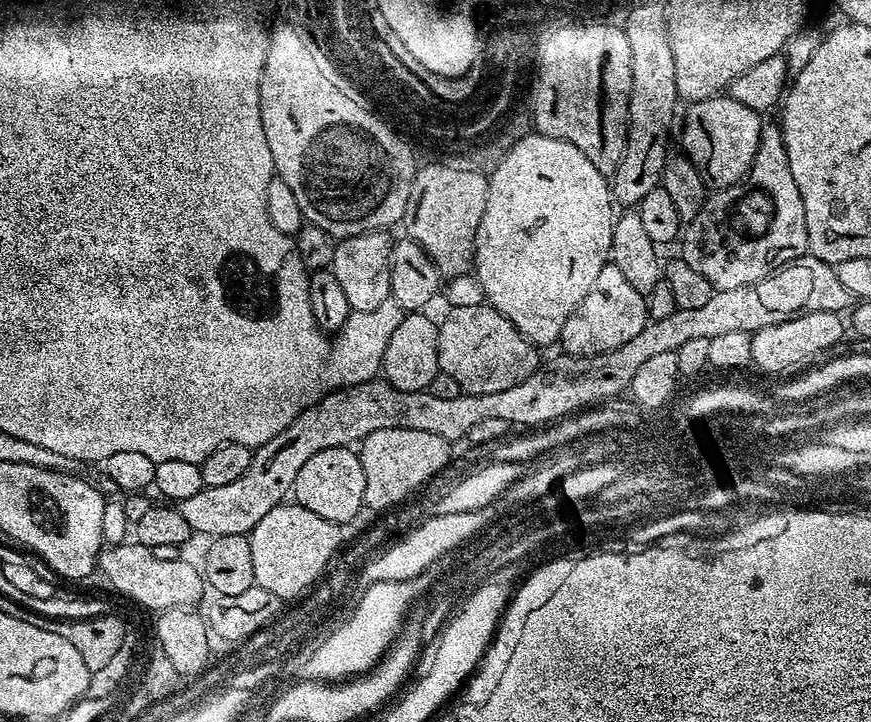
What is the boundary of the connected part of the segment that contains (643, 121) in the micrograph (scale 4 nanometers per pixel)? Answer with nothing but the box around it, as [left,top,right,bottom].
[611,4,678,206]

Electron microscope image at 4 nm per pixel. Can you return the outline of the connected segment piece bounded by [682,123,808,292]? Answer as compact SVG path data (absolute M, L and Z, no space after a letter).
M765 123L760 129L760 145L756 151L756 157L752 163L752 167L748 170L748 175L743 180L739 180L736 184L731 184L729 188L721 188L713 191L705 199L702 210L690 221L683 229L682 241L684 240L684 252L682 258L690 266L694 266L694 270L698 270L698 274L702 274L702 278L706 278L706 282L710 282L713 290L721 292L722 290L735 290L737 286L750 286L757 284L762 278L766 278L775 268L781 268L786 262L790 262L794 258L805 255L808 252L808 235L806 234L806 214L802 210L802 194L798 194L798 185L794 182L794 174L790 174L790 158L786 158L786 146L784 140L780 136L779 127L775 123Z

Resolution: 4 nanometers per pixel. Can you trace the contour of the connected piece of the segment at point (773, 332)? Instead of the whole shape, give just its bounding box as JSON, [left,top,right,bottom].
[752,312,846,378]

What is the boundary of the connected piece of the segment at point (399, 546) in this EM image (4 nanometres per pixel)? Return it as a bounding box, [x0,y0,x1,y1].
[367,505,497,584]

